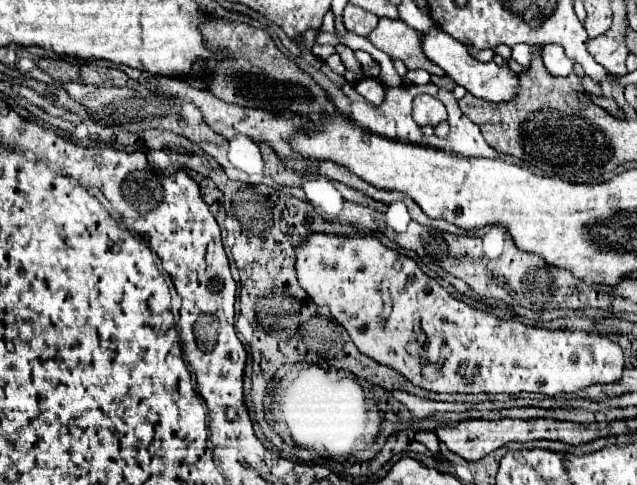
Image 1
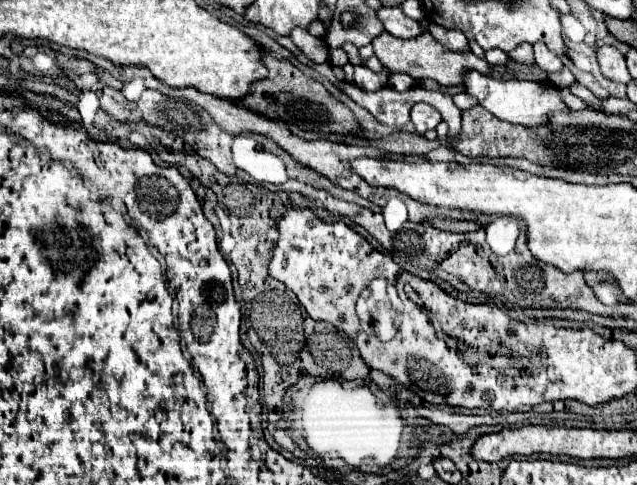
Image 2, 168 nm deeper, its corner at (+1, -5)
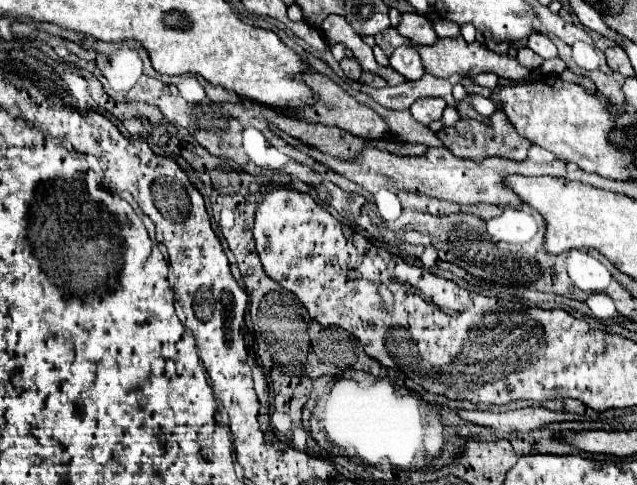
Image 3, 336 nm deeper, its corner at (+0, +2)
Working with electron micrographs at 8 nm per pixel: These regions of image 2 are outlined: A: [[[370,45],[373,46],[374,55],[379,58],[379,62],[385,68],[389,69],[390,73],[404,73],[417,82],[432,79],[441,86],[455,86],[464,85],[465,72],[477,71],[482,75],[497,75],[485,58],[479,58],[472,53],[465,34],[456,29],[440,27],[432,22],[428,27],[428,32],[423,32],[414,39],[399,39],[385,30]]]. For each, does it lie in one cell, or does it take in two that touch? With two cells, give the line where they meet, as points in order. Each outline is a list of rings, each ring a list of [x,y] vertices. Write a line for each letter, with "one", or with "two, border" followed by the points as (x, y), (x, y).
A: two, border (427, 32), (452, 50), (470, 50)

